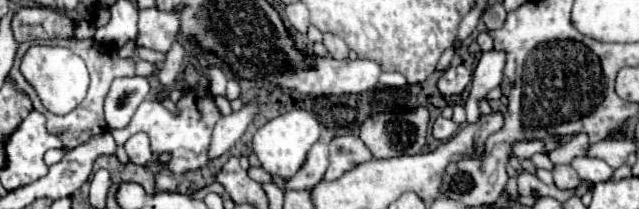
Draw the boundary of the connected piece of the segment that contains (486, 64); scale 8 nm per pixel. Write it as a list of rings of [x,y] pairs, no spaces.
[[[489,50],[483,52],[475,72],[473,72],[473,82],[471,82],[471,92],[465,102],[467,110],[467,122],[473,124],[481,118],[479,102],[487,98],[487,94],[497,88],[503,80],[503,68],[505,68],[505,52],[501,50]]]

